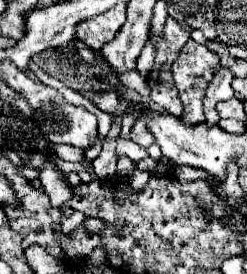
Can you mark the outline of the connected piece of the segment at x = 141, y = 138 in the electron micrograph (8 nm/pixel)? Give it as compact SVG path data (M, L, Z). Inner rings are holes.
M148 115L138 117L138 121L134 123L132 133L130 133L130 139L142 147L150 147L154 143L154 135L150 135L150 131L146 131L146 119L148 119Z

